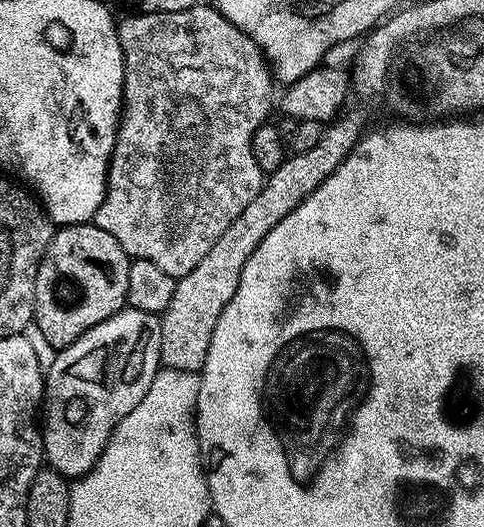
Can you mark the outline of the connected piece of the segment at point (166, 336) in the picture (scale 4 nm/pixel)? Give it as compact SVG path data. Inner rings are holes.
M348 108L340 112L334 121L324 128L321 139L317 139L317 147L309 147L309 151L296 153L288 156L286 161L277 167L263 182L263 189L225 227L225 232L213 247L205 254L205 259L189 271L189 275L178 278L175 282L173 299L170 311L162 314L157 330L157 341L159 337L159 365L165 369L176 369L177 371L189 371L199 373L202 370L205 359L209 355L209 343L213 339L213 327L217 327L217 319L221 319L221 311L233 299L233 291L237 291L237 283L241 283L241 271L245 271L245 263L253 251L257 251L257 243L269 235L269 231L285 215L293 212L310 195L319 184L337 167L349 154L355 150L355 144L365 132L363 126L363 113L359 109ZM182 301L203 301L203 317L194 317L191 313L179 313L183 309Z

